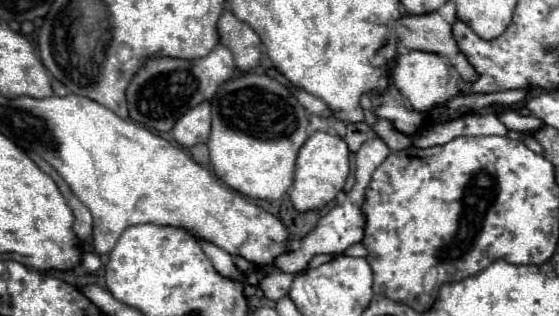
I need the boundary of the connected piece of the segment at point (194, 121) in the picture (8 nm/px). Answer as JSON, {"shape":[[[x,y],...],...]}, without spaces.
{"shape":[[[202,102],[188,110],[172,128],[172,136],[180,146],[194,146],[206,142],[210,136],[210,104]]]}

